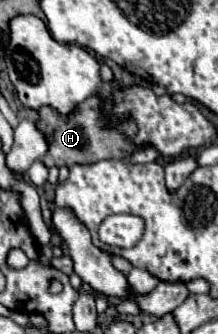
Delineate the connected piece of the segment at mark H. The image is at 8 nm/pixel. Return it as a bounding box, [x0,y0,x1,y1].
[37,97,139,167]

